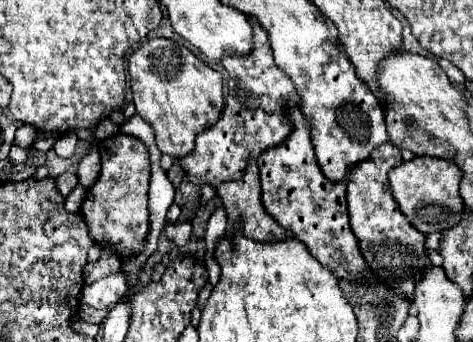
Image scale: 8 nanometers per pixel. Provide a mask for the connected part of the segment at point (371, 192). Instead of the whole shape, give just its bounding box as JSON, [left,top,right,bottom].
[347,144,433,300]

